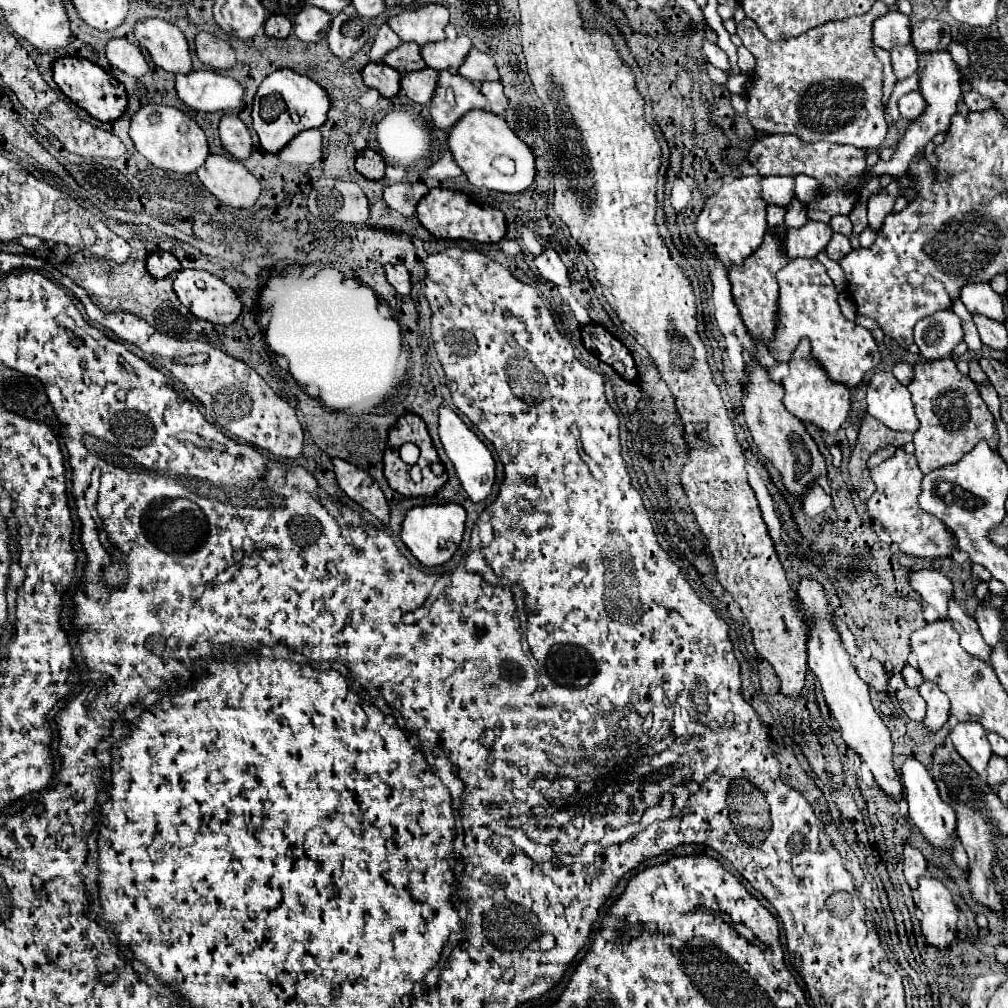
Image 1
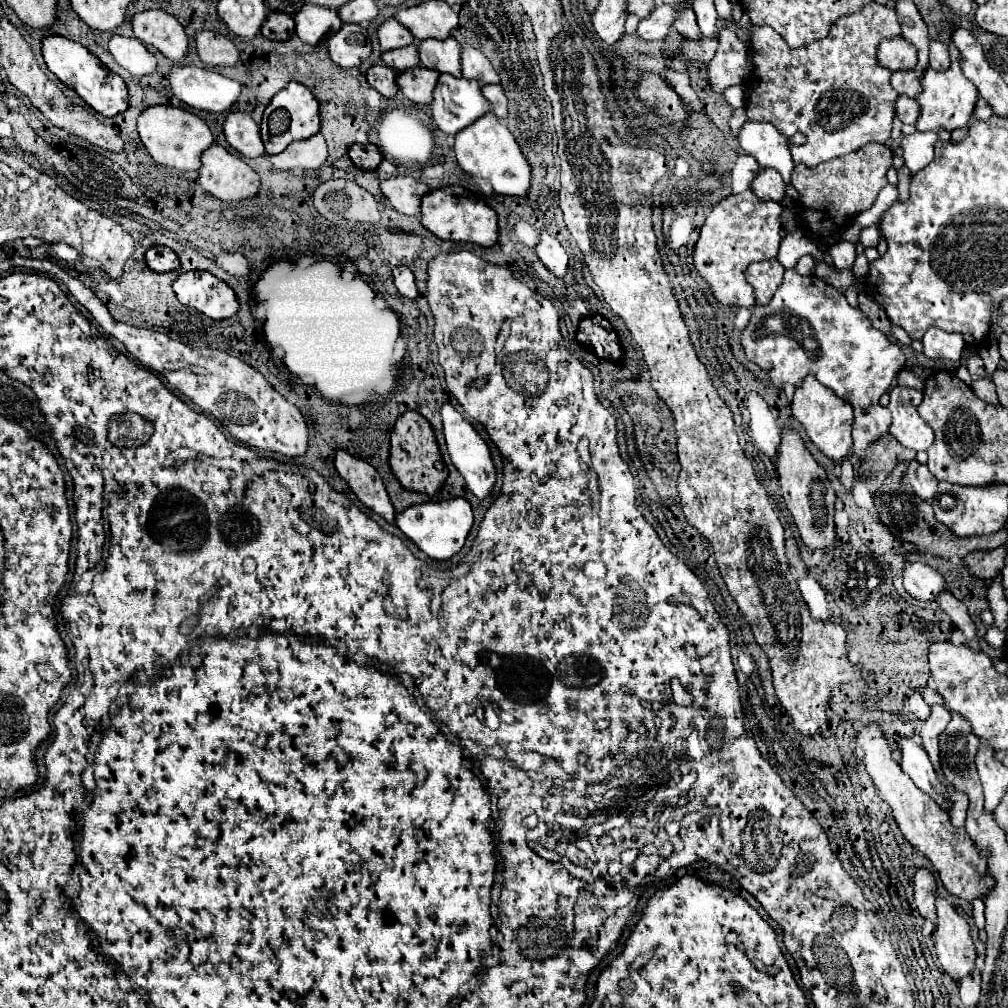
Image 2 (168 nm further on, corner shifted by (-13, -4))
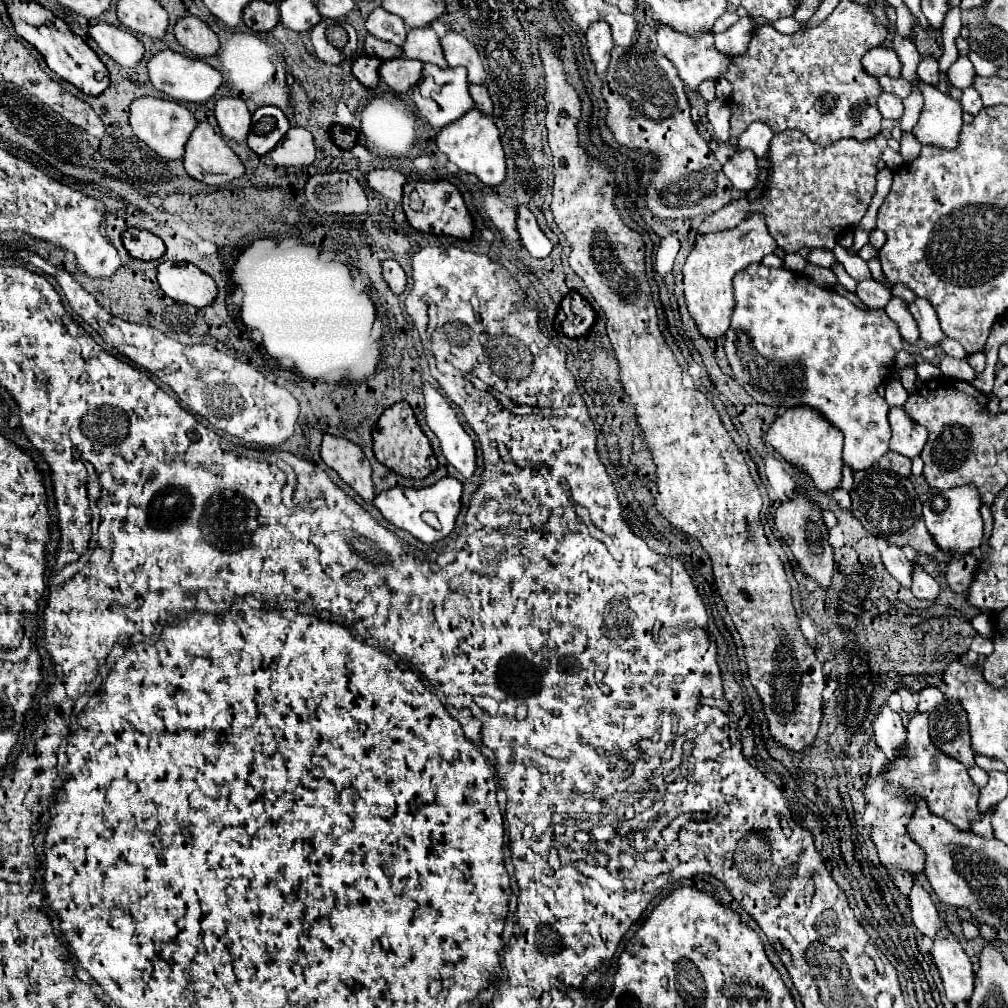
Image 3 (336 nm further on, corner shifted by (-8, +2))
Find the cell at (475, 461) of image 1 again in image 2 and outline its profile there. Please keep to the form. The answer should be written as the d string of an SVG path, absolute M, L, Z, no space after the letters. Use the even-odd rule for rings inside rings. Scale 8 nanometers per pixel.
M444 404L440 414L442 414L442 422L444 422L444 438L446 438L450 460L454 462L458 472L464 476L464 480L466 480L468 488L472 490L472 494L476 498L480 498L480 500L488 498L492 494L494 484L496 484L496 466L492 462L492 454L490 454L488 444L474 430L474 426L462 414L458 414L450 404Z

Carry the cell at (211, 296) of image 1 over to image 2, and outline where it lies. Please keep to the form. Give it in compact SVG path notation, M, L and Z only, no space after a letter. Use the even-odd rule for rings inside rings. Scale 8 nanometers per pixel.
M184 272L174 282L174 292L184 306L192 306L208 318L226 320L238 314L236 292L210 272Z

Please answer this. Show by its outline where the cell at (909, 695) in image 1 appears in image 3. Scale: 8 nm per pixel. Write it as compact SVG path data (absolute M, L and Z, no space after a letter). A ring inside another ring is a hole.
M907 688L899 690L899 696L901 696L901 708L903 712L907 714L913 714L917 710L917 700L915 700L915 694L911 694Z

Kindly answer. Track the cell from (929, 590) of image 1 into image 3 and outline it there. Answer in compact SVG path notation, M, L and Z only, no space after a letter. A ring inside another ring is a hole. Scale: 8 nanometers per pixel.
M891 544L887 550L881 552L881 562L887 568L887 572L905 588L911 586L911 576L913 576L913 564L905 558L903 550L895 544Z

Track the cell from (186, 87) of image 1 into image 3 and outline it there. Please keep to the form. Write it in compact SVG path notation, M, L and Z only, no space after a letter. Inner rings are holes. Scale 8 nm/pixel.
M173 50L157 52L147 62L147 72L149 72L149 80L155 86L155 90L169 94L175 102L197 102L197 104L207 102L223 82L221 72L217 72L209 64L201 62L199 58L189 58L179 52L173 52Z

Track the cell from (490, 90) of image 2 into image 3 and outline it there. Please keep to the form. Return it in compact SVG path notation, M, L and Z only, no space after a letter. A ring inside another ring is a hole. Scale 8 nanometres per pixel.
M469 84L469 92L475 100L475 108L485 112L485 114L491 114L493 112L493 102L489 98L489 92L487 92L487 86L477 86L477 84Z

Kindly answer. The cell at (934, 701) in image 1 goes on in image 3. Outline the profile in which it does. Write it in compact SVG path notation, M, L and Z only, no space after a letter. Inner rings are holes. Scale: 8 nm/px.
M915 714L907 724L905 734L905 750L901 752L901 756L889 766L883 766L877 774L867 776L863 796L867 804L873 804L877 808L877 818L871 826L871 840L877 848L879 862L887 868L893 886L905 898L909 898L911 888L917 882L917 876L925 872L925 856L919 844L913 844L907 832L909 818L915 812L915 804L909 800L907 792L923 798L935 816L943 816L947 822L951 822L963 832L969 832L971 824L975 820L981 820L983 814L977 808L979 788L969 778L967 768L959 764L955 758L939 752L939 748L935 748L935 744L931 742L927 714ZM905 874L909 878L905 878Z

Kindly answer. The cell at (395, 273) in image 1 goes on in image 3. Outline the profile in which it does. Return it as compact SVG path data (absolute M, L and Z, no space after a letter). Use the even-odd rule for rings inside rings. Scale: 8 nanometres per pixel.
M385 260L381 268L383 268L383 278L385 278L387 286L391 288L391 292L401 294L405 290L405 284L407 284L403 268L395 260Z

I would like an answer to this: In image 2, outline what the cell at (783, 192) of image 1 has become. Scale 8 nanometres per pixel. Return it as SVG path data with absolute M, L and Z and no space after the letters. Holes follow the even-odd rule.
M764 168L752 182L752 190L760 200L776 200L782 202L782 198L786 196L786 184L782 180L782 176L772 170L772 168Z

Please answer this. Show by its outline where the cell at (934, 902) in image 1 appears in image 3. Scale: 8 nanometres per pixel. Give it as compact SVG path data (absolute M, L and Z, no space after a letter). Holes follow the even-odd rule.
M941 930L933 942L933 962L941 974L949 1002L969 1002L973 992L973 968L969 956L953 932Z

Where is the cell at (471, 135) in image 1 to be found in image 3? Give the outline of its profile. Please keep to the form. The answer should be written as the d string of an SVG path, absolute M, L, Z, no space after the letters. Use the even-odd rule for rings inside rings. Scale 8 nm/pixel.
M471 108L465 116L445 126L437 134L435 144L449 158L449 162L457 164L457 168L463 172L475 174L485 186L497 186L505 180L505 154L501 148L499 130L491 116L485 116L477 108Z

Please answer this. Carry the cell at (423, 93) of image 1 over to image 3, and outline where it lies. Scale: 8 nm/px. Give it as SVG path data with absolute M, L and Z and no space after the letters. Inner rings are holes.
M393 58L393 60L381 62L379 76L395 92L407 92L407 90L411 90L413 84L417 84L421 80L421 68L423 68L423 64L419 60Z

